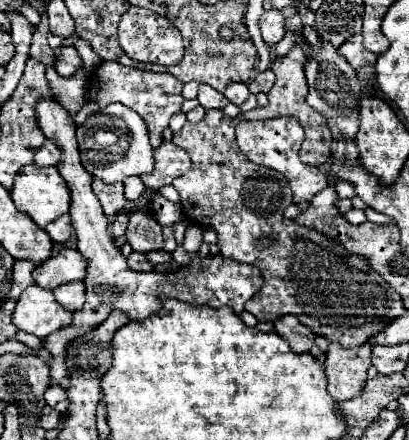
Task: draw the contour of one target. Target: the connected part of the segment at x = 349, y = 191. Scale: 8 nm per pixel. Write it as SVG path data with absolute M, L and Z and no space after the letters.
M335 181L335 191L341 199L353 199L355 197L355 187L347 181Z

